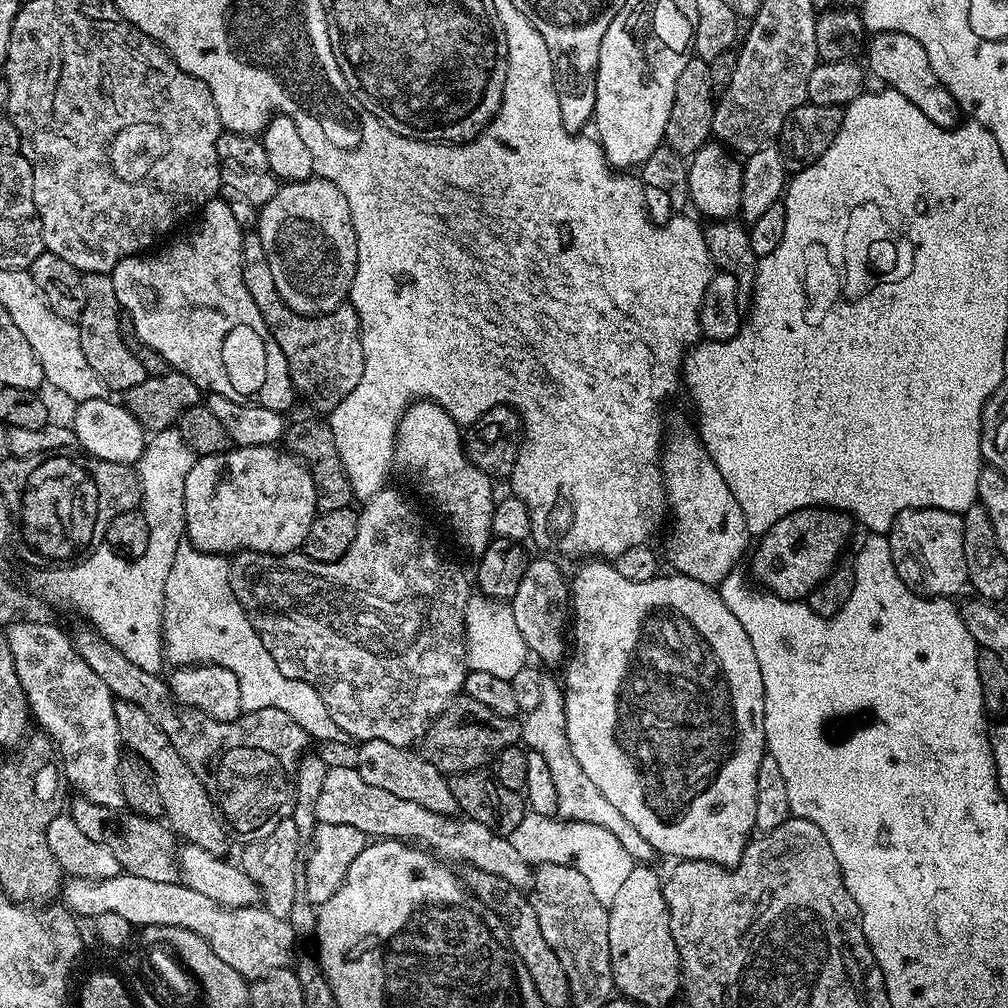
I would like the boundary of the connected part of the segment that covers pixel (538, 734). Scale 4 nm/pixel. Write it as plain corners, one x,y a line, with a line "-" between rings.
545,674
542,678
542,691
538,706
534,710
523,713
520,724
520,739
523,747
528,752
537,752
546,762
546,770
550,770
550,778
554,780
554,790
558,794
558,810
556,816
562,820
573,820
574,822
590,822
594,826
602,826
602,830
610,830
618,842
626,849
626,854
632,856
636,862
652,862
657,859
658,854
618,809
610,806
607,798
602,798
602,790
586,778
582,766
578,766
578,758
574,758
574,750
570,750
570,742
566,738
566,706
564,705
564,690
551,674

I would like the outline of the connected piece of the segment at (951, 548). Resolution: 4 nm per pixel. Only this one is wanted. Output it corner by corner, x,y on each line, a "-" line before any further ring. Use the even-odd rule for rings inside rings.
937,508
902,510
894,526
886,533
896,569
918,596
956,598
968,584
968,567
964,553
964,517
961,513

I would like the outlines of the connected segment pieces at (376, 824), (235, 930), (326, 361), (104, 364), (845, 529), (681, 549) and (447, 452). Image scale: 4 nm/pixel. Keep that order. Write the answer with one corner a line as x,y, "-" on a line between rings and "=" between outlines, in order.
340,764
337,768
336,765
329,767
322,781
322,791
318,793
318,802
314,805
314,814
317,824
354,826
368,838
419,842
425,849
441,857
453,856
468,868
506,878
510,886
521,890
527,889
532,883
533,869
524,861
522,854
514,850
507,835
482,826
482,822
474,822
459,815
434,814
434,810
426,810
426,806
418,806
418,802
409,802
407,798
398,798
398,794
378,790
378,786
370,786
370,782
363,780
355,766
348,765
347,768
=
121,874
105,880
87,880
73,876
62,884
63,907
77,918
94,918
98,914
119,914
141,929
150,926
178,926
194,930
226,962
226,966
238,970
244,979
255,982
263,976
289,967
293,963
292,947
298,939
289,921
274,918
263,906
227,908
206,894
190,890
182,882
153,882
150,878
134,878
=
255,230
244,237
242,278
246,282
246,290
250,290
250,298
254,298
254,306
258,306
270,334
274,334
274,342
278,342
286,358
293,389
299,395
301,392
320,411
317,413
332,412
334,406
338,406
338,402
342,402
342,398
346,398
346,394
362,382
364,359
360,323
351,303
345,302
325,316
303,316
290,310
278,294
278,286
274,286
270,262
266,262
266,250
262,250
260,234
=
107,272
83,273
83,286
86,288
86,305
78,321
79,338
86,362
90,362
94,374
102,378
105,389
112,388
117,394
129,392
138,382
148,379
149,374
142,370
142,362
126,346
120,333
122,309
114,294
114,282
=
803,508
794,510
794,514
786,514
786,518
778,518
770,530
759,537
760,544
751,553
752,572
750,576
761,589
767,590
773,596
780,596
783,600
804,600
817,588
828,575
841,563
840,555
852,536
854,521
847,512
840,512
836,508
=
680,428
677,432
669,431
666,439
662,444
662,455
660,458
660,472
664,476
664,490
666,493
666,504
670,509
670,524
672,520
672,529
668,532
668,560
672,563
671,571
673,573
689,576
703,584
710,584
713,586
719,585
721,580
726,578
726,574
730,574
737,567
736,564
740,560
740,555
744,551
749,551
748,543
750,537
746,530
746,518
742,518
742,506
738,506
738,498
734,498
734,494
730,494
730,484
726,482
726,478
722,478
722,474
718,474
718,466
714,466
714,462
709,458
708,452
704,449
704,445
700,443
700,437
695,431
687,432
686,429
=
433,400
412,401
396,427
396,445
392,463
395,471
400,471
428,499
429,506
448,523
453,538
472,555
472,558
479,558
493,537
492,511
496,508
496,500
494,495
492,496
494,480
482,470
478,470
478,466
474,466
466,458
462,428
456,423
456,419

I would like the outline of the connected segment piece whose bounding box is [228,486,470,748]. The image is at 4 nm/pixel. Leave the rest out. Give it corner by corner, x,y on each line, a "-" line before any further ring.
385,486
378,494
363,501
358,508
358,534
354,534
354,542
350,542
350,550
329,564
312,560
299,551
288,553
286,556
271,556
265,552
237,552
231,557
230,586
246,614
250,618
250,626
262,638
262,646
274,658
274,666
286,674
286,678
294,678
314,686
326,702
326,710
334,722
343,730
345,737
353,736
356,742
366,740
381,740
390,742
390,746
412,748
423,741
424,731
429,724
443,713
449,704
453,703
463,693
464,679
470,671
468,666
468,651
466,650
466,606
470,595
470,576
456,564
451,564
430,541
424,537
424,528
416,517
414,509
408,505
408,500
400,492
395,492
392,486

